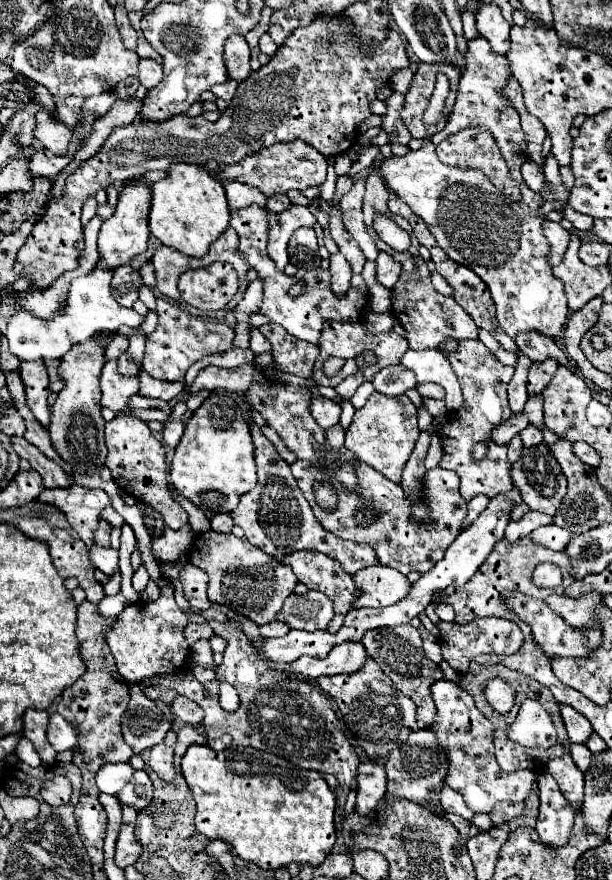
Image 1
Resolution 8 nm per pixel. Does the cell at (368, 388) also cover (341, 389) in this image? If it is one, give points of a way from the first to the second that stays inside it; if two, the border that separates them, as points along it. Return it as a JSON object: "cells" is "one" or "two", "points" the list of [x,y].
{"cells":"two","points":[[350,401],[354,393],[356,393],[356,389],[366,381]]}

